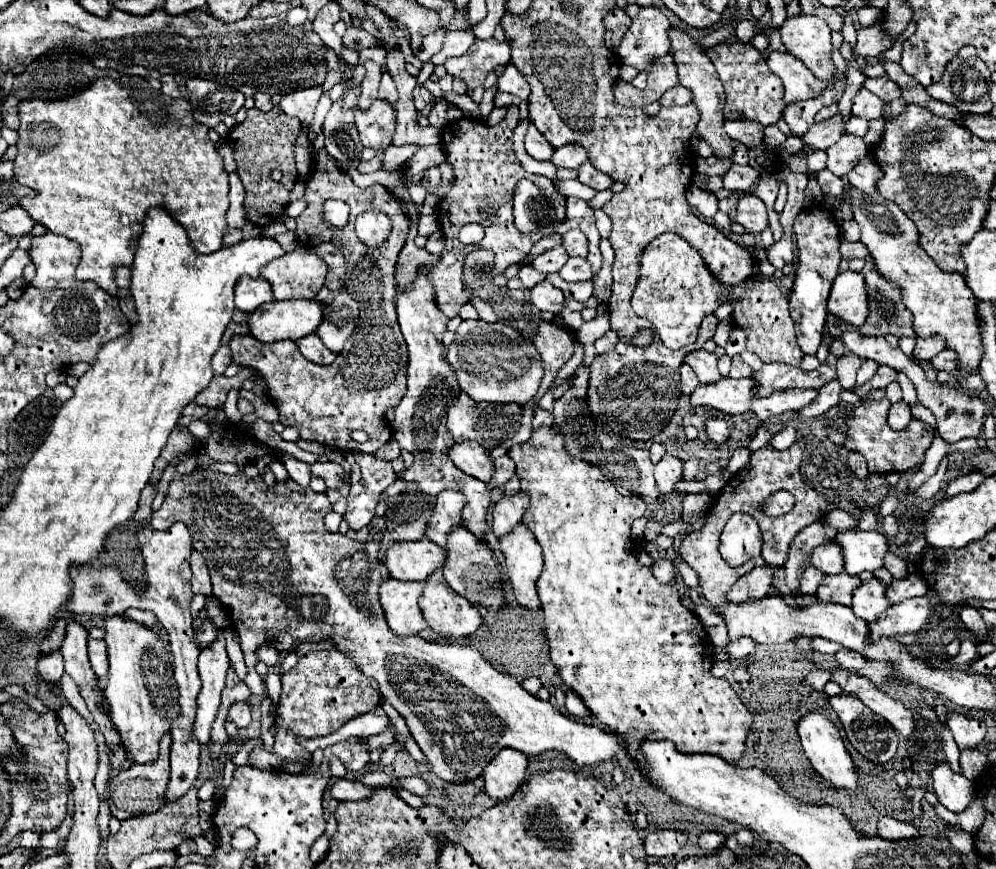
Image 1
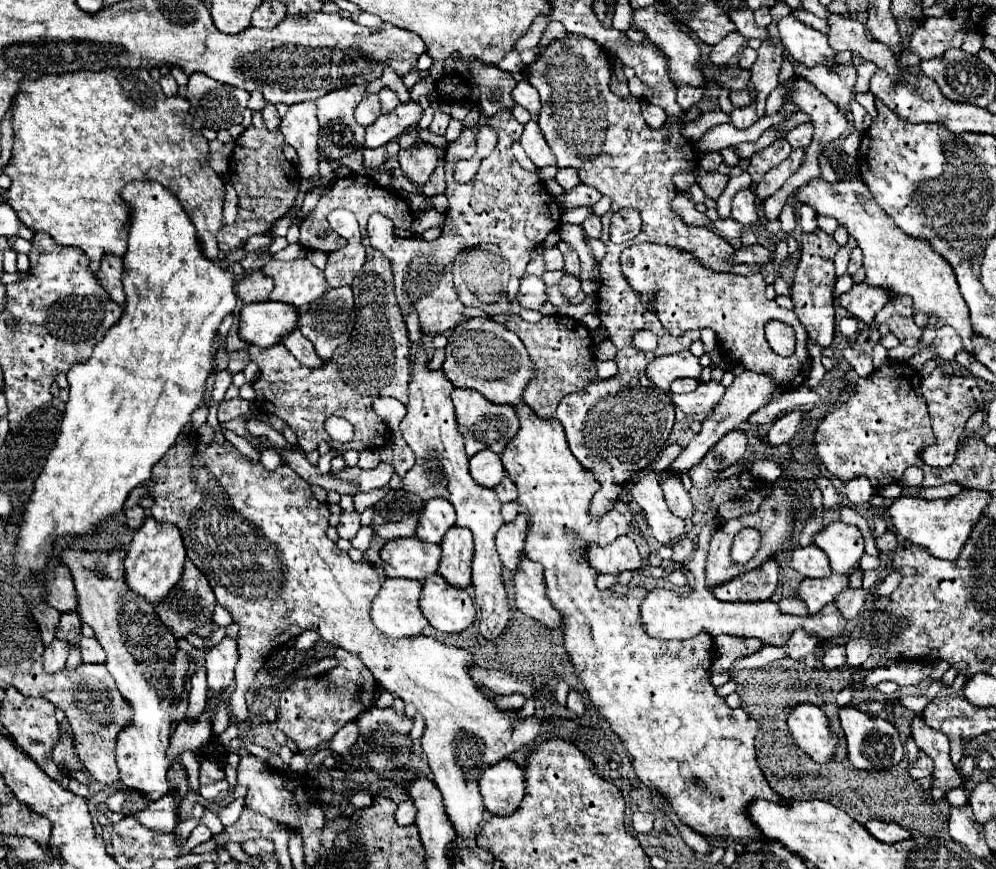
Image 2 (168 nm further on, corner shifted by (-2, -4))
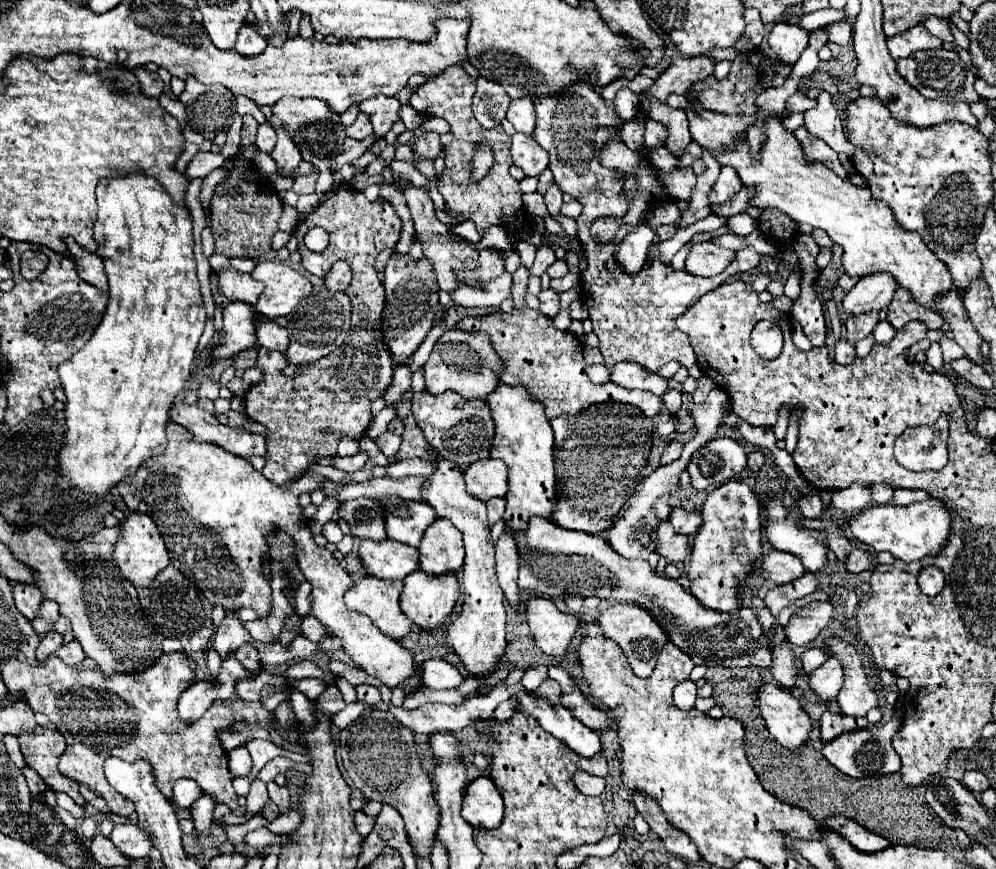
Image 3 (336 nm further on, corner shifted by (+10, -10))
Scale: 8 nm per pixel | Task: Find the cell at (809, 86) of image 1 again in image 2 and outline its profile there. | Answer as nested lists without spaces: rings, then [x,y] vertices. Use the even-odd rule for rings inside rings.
[[[795,78],[795,80],[791,80],[791,82],[787,82],[785,86],[789,86],[789,88],[793,90],[793,92],[787,96],[785,102],[795,102],[795,104],[801,108],[801,112],[807,112],[807,114],[813,118],[815,134],[813,134],[813,140],[811,140],[809,148],[805,150],[803,166],[801,166],[801,168],[799,168],[799,170],[783,184],[783,188],[779,190],[777,196],[771,196],[771,198],[767,198],[767,200],[763,202],[763,214],[765,214],[765,218],[769,218],[769,220],[777,220],[777,218],[779,218],[781,206],[787,202],[787,196],[791,196],[791,190],[795,190],[797,186],[805,184],[805,178],[815,178],[815,176],[821,174],[821,170],[819,170],[819,160],[817,160],[819,150],[821,150],[823,146],[827,146],[829,142],[837,140],[839,136],[843,136],[843,134],[847,132],[847,114],[843,114],[841,108],[835,106],[825,94],[821,94],[819,90],[815,90],[815,86],[811,86],[809,82],[805,82],[805,80],[801,80],[801,78]]]

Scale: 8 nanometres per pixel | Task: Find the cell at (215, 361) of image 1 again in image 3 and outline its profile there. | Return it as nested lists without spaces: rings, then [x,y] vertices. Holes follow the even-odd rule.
[[[245,350],[245,352],[239,352],[235,358],[233,358],[233,368],[237,370],[247,370],[255,366],[255,350]]]

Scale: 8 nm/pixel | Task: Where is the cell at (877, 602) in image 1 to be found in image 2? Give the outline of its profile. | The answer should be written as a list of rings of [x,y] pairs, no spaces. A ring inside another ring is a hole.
[[[849,588],[849,590],[843,590],[843,594],[839,594],[839,598],[835,598],[835,606],[837,610],[843,614],[843,618],[851,620],[851,618],[857,618],[863,610],[863,602],[867,600],[867,594],[871,594],[871,590],[863,590],[863,588]]]

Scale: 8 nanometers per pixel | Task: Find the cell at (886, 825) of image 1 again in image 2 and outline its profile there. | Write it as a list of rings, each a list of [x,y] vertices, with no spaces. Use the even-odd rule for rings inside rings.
[[[869,820],[865,824],[867,832],[877,838],[879,842],[885,842],[885,844],[895,844],[895,842],[901,842],[901,840],[907,840],[911,838],[911,832],[907,832],[905,828],[901,828],[899,824],[889,824],[889,822],[879,822],[879,820]]]

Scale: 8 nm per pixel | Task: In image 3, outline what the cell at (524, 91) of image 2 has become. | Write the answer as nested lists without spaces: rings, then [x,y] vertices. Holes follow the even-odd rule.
[[[523,96],[517,100],[511,100],[511,106],[507,110],[507,120],[513,124],[517,132],[533,134],[535,130],[535,108],[531,98]]]

